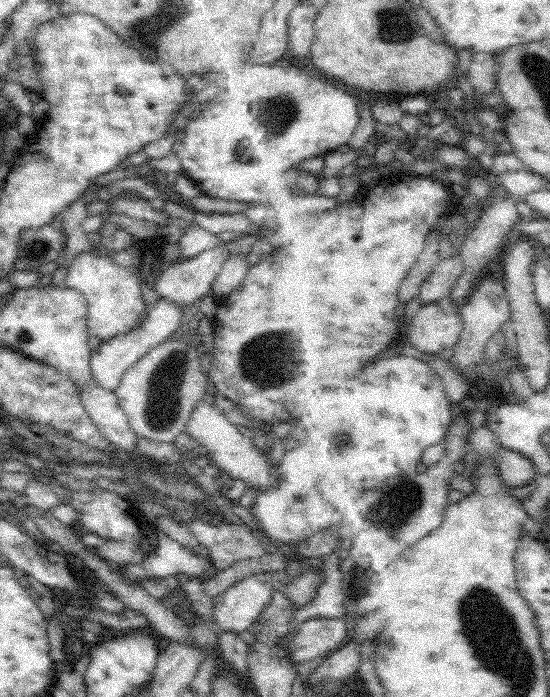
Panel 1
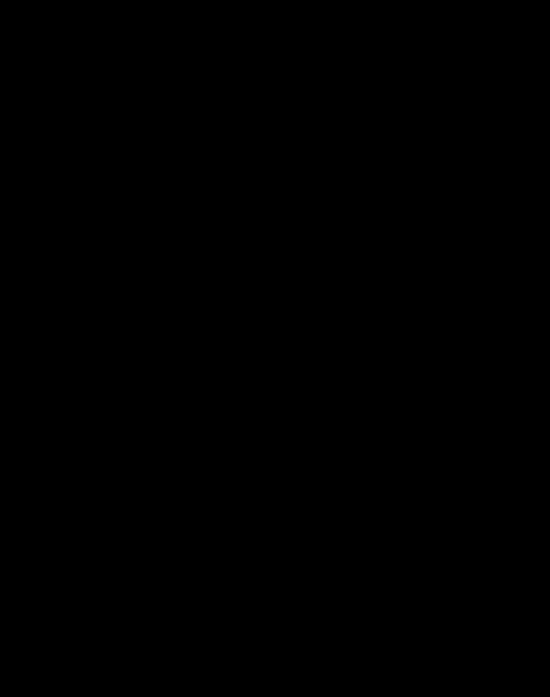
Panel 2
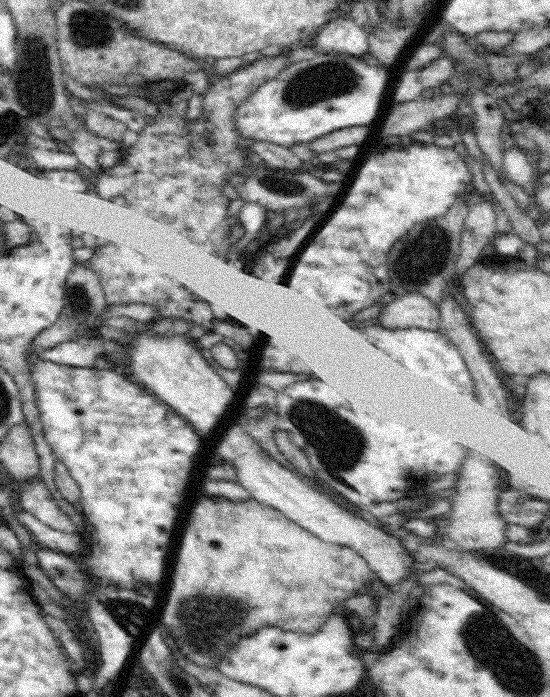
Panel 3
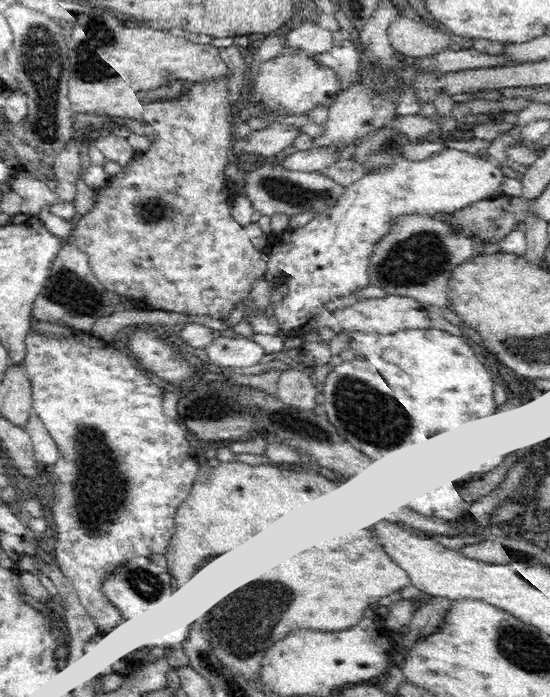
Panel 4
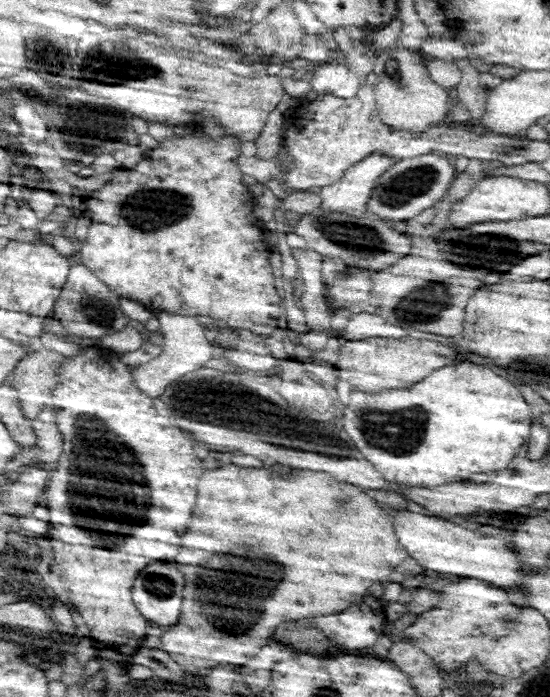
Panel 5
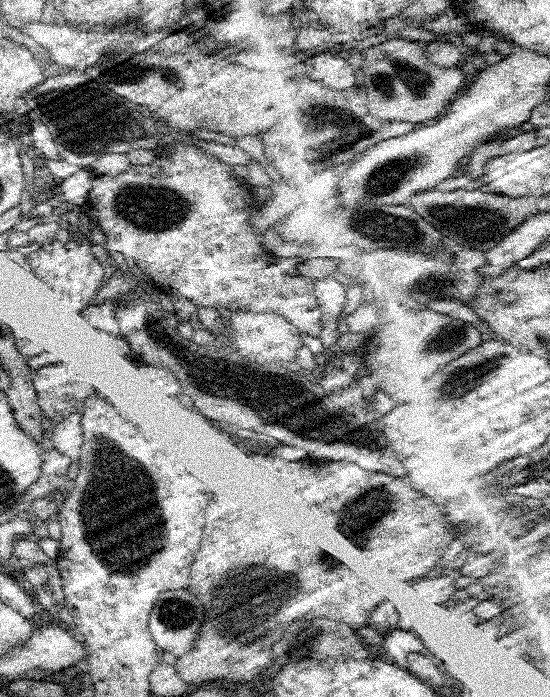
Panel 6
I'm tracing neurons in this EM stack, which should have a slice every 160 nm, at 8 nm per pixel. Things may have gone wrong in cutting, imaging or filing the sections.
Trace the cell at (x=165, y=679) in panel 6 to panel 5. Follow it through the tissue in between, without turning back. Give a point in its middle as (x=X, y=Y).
(x=158, y=661)

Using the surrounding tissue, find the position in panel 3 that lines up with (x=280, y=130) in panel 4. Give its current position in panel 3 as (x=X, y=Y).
(x=316, y=136)

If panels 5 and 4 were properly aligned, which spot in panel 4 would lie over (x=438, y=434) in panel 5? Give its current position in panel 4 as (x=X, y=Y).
(x=413, y=396)

